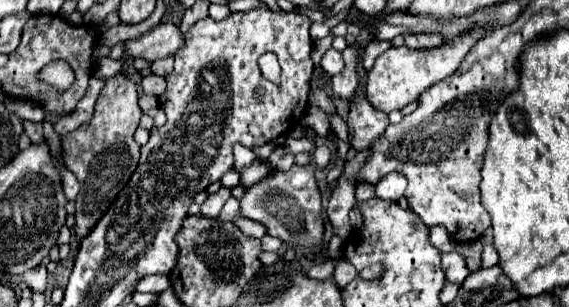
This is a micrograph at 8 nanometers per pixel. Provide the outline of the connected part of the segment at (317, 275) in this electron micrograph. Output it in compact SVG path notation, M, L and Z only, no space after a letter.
M334 262L323 263L311 267L307 273L310 278L317 280L325 280L333 276L335 269Z

